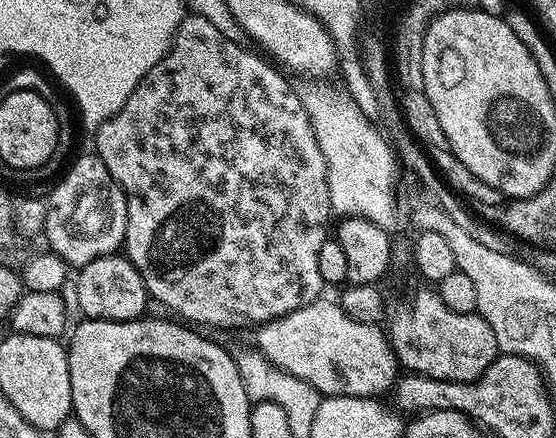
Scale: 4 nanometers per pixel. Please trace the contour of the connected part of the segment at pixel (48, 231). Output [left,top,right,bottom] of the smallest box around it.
[42,156,128,268]

